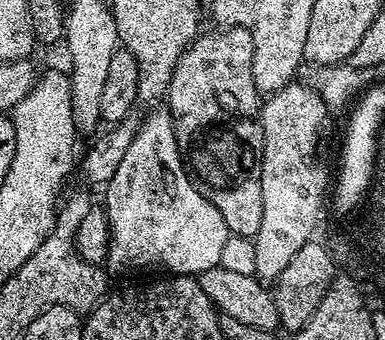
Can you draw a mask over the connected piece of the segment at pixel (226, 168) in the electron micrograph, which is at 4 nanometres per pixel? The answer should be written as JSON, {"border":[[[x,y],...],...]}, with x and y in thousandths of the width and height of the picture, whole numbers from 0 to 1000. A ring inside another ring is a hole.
{"border":[[[626,74],[603,85],[569,79],[556,91],[561,97],[519,94],[470,162],[470,174],[460,174],[460,197],[429,276],[429,318],[449,350],[465,444],[553,609],[574,621],[574,644],[584,644],[592,688],[657,703],[668,691],[668,668],[678,668],[683,441],[683,388],[670,347],[678,276],[657,244],[657,103],[649,82]]]}

